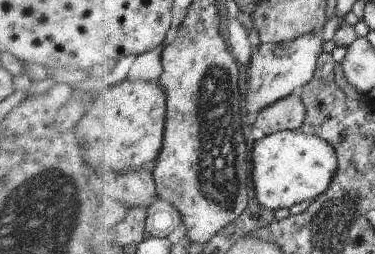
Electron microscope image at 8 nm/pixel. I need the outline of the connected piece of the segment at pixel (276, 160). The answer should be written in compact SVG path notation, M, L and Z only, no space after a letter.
M301 129L280 131L258 140L253 148L253 163L257 198L276 212L304 201L314 202L332 186L341 165L340 154L330 141Z

